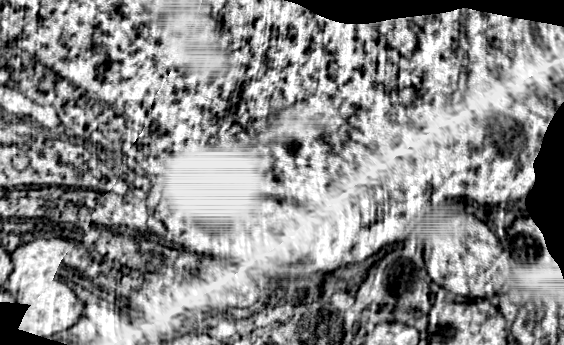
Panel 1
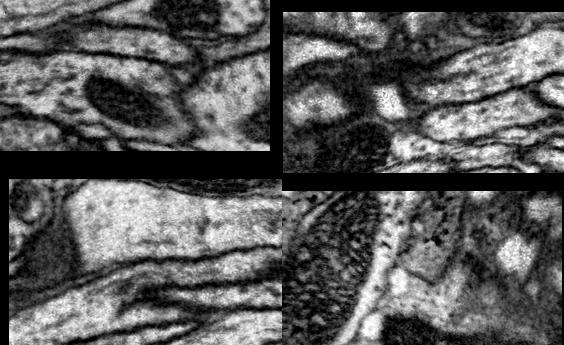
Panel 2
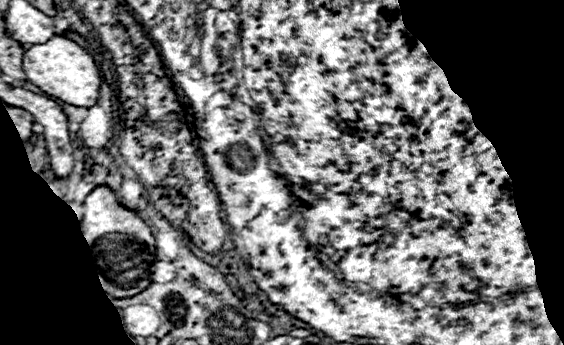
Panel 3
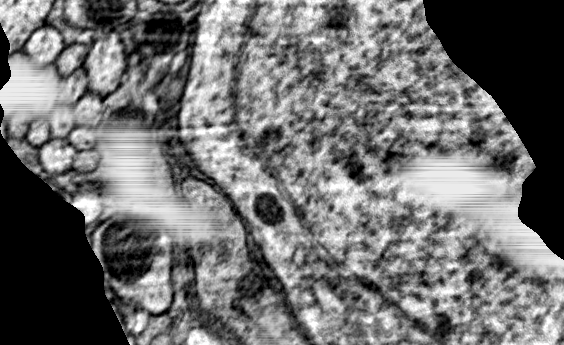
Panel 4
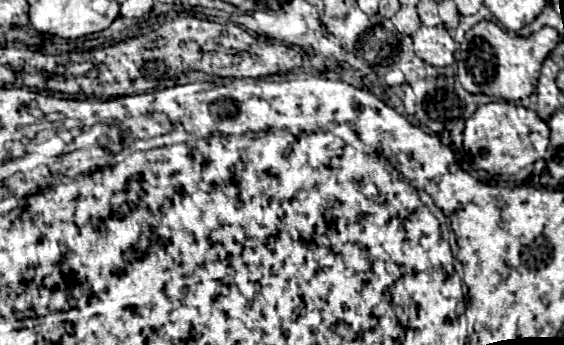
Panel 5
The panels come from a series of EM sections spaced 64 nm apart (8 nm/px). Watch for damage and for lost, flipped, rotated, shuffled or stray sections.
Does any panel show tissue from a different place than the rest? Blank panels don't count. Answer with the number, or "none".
2

